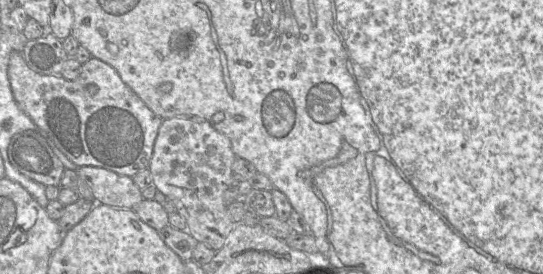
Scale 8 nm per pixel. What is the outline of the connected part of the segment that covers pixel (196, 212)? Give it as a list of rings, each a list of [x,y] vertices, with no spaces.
[[[177,116],[163,119],[148,167],[156,188],[174,203],[177,213],[186,220],[187,231],[190,235],[215,251],[224,246],[236,225],[227,212],[227,204],[224,200],[226,190],[234,182],[232,166],[236,157],[230,139],[210,122]]]

